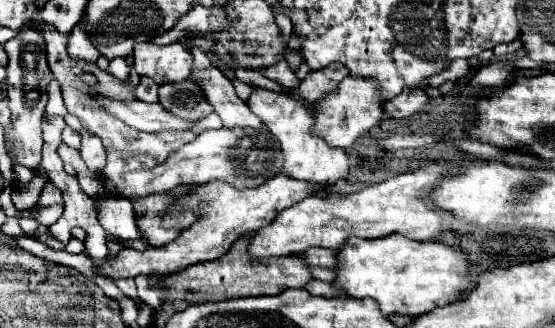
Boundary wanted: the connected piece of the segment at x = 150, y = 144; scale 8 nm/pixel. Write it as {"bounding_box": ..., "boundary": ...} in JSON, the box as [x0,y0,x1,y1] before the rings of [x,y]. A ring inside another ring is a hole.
{"bounding_box":[37,23,197,193],"boundary":[[[39,23],[39,27],[41,29],[37,29],[37,31],[45,39],[45,45],[47,45],[47,61],[49,61],[49,67],[53,71],[53,77],[61,85],[65,105],[67,105],[67,109],[69,109],[71,115],[79,117],[79,121],[83,123],[83,127],[89,133],[93,133],[95,137],[99,137],[103,141],[103,147],[107,151],[107,165],[103,169],[103,177],[107,177],[115,185],[117,193],[121,193],[121,189],[125,185],[123,173],[127,173],[127,171],[139,171],[139,169],[149,171],[149,169],[161,165],[173,151],[177,151],[179,147],[191,143],[191,139],[197,137],[193,131],[157,131],[157,133],[137,131],[137,129],[125,125],[123,121],[119,121],[117,117],[109,115],[99,105],[99,101],[95,97],[101,95],[101,97],[107,97],[111,101],[135,101],[137,97],[135,97],[135,91],[131,89],[129,77],[127,79],[117,79],[115,75],[99,69],[97,63],[89,63],[89,61],[83,61],[83,59],[69,57],[67,43],[69,43],[69,37],[71,35],[63,35],[63,33],[55,31],[55,27],[51,27],[47,23]],[[85,75],[93,75],[95,77],[95,83],[93,85],[85,83],[85,79],[83,79]]]}

